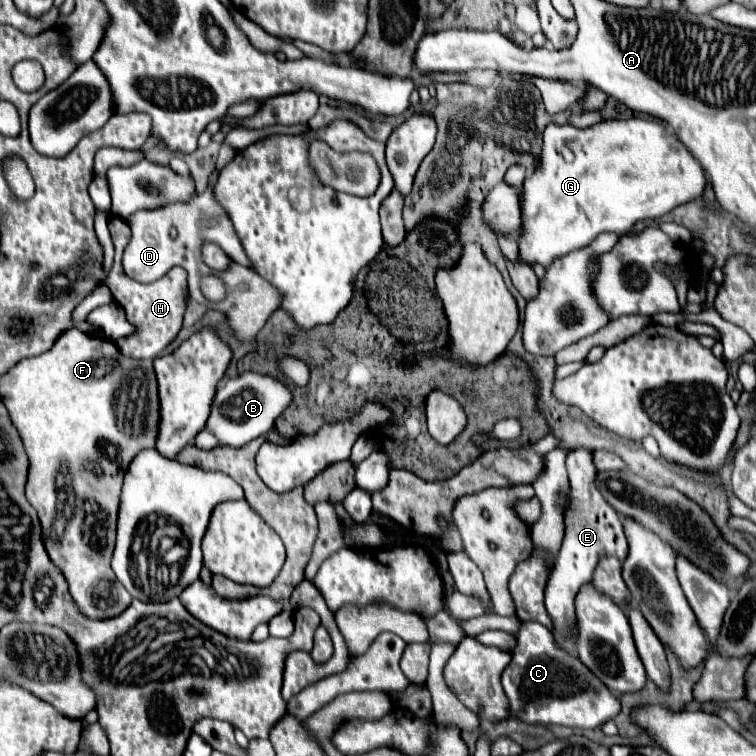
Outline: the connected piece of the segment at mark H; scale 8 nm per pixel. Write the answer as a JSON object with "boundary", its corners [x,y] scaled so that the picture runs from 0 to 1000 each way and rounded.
{"boundary":[[[147,287],[143,295],[146,310],[148,310],[148,320],[153,328],[153,339],[151,339],[151,352],[143,362],[143,378],[148,384],[151,397],[161,405],[167,413],[167,423],[180,431],[183,440],[176,440],[160,450],[160,455],[153,455],[167,472],[190,476],[205,475],[214,468],[214,463],[233,447],[233,442],[241,434],[241,418],[243,418],[243,384],[246,384],[246,357],[233,352],[225,354],[222,362],[217,362],[212,370],[198,373],[198,376],[188,376],[175,370],[172,365],[164,365],[164,354],[161,354],[161,333],[169,325],[169,312],[175,312],[169,302],[169,296],[159,288]]]}

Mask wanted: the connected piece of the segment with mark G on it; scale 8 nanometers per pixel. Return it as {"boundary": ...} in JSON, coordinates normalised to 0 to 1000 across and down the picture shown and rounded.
{"boundary":[[[854,156],[796,159],[778,169],[725,164],[720,193],[722,198],[717,198],[712,222],[693,238],[688,251],[690,302],[685,312],[685,339],[688,347],[698,352],[717,349],[722,354],[730,344],[775,328],[796,307],[828,310],[844,291],[865,291],[905,267],[926,262],[934,243],[929,220],[907,193],[876,164]]]}

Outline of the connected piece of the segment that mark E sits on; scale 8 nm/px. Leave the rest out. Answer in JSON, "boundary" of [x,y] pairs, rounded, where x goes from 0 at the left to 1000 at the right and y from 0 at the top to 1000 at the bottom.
{"boundary":[[[757,593],[749,603],[749,619],[754,630],[754,667],[749,675],[749,712],[743,717],[735,751],[728,759],[722,772],[722,807],[730,817],[730,839],[735,852],[759,865],[759,788],[765,786],[767,775],[780,767],[788,743],[796,735],[815,735],[820,743],[831,733],[831,717],[823,701],[823,690],[817,677],[794,656],[786,632],[788,619],[783,614],[783,598],[778,593]]]}

